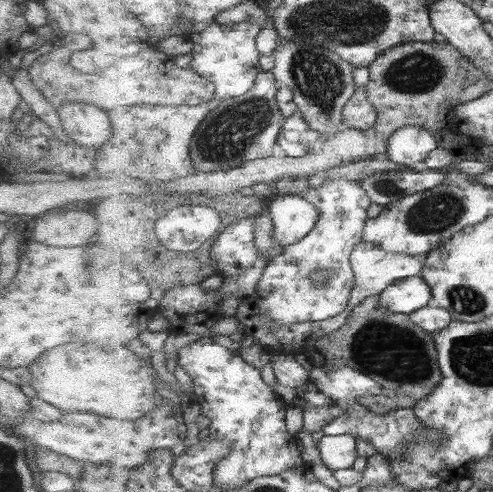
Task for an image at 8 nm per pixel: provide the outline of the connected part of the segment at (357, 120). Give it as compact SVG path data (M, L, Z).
M366 85L358 87L351 100L343 108L343 122L346 128L369 130L379 118L376 106L369 100Z

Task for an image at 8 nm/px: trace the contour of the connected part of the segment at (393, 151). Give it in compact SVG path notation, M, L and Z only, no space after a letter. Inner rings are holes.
M407 125L399 128L388 141L387 158L401 165L423 167L426 158L439 148L437 135L423 125Z

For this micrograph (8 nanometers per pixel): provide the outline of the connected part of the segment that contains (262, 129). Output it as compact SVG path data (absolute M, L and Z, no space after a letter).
M272 70L261 71L255 84L246 95L228 98L211 110L194 134L191 158L198 172L220 172L241 166L243 162L273 156L273 146L278 144L284 114L276 108L280 82Z

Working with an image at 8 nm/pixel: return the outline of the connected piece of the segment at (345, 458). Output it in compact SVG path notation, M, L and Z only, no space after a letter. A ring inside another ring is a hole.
M324 435L318 442L318 448L323 462L334 471L353 468L359 458L357 440L352 435Z

